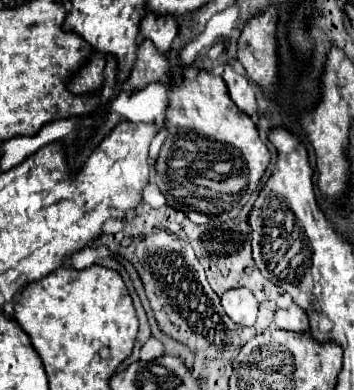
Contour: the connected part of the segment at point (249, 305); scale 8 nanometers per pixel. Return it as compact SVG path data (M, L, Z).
M238 287L222 293L222 307L228 317L238 325L254 325L258 313L258 301L250 289Z

